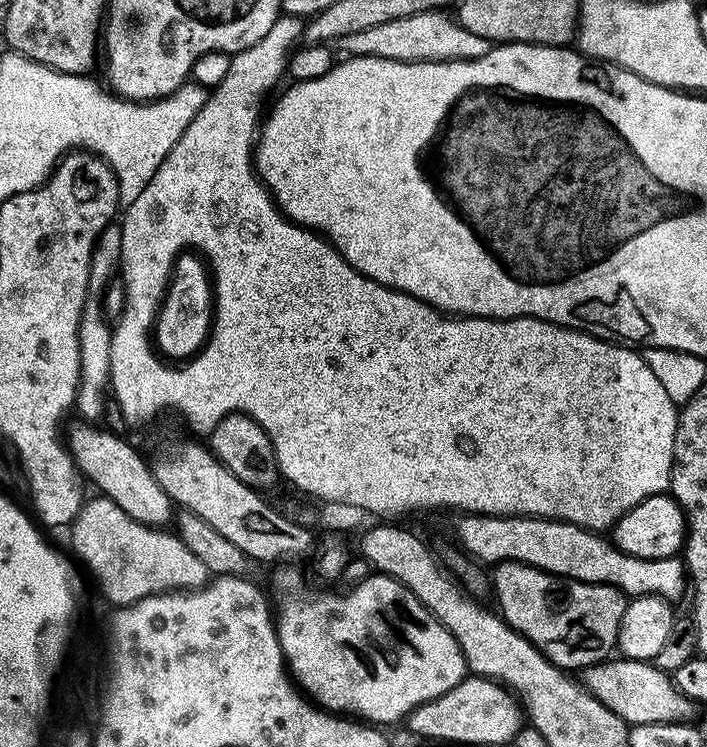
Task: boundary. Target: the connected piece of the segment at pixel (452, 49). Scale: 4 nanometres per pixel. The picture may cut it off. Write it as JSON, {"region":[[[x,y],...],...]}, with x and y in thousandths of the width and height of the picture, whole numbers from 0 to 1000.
{"region":[[[628,13],[588,16],[574,24],[547,27],[540,29],[540,35],[523,35],[523,40],[495,46],[489,50],[491,59],[498,75],[533,75],[573,83],[670,80],[685,75],[693,63],[692,54],[676,51],[676,46],[665,46],[665,40],[659,40],[649,27]]]}

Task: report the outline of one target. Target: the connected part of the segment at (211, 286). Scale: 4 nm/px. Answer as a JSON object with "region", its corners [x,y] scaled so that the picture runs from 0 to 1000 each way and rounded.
{"region":[[[263,324],[246,337],[246,353],[238,351],[235,367],[229,367],[226,396],[222,396],[215,424],[215,439],[207,442],[205,459],[209,459],[211,475],[228,491],[262,497],[260,487],[274,485],[274,474],[283,466],[291,466],[297,455],[304,454],[303,418],[311,407],[308,365],[296,337],[277,337],[266,332]]]}

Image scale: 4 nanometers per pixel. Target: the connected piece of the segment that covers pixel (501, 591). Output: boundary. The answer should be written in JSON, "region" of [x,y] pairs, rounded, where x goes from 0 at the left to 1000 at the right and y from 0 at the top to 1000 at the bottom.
{"region":[[[711,750],[693,766],[706,823],[793,897],[825,897],[867,877],[890,799],[861,782],[801,776],[748,755]]]}

